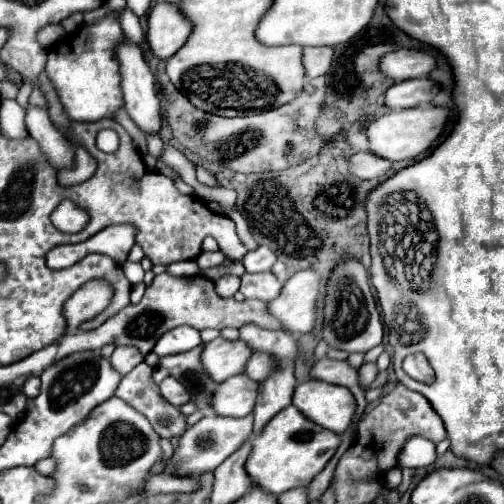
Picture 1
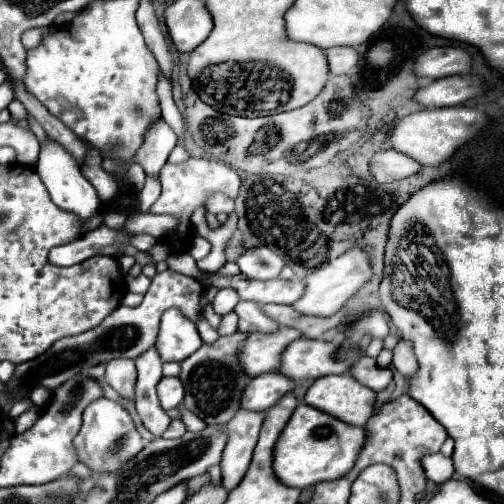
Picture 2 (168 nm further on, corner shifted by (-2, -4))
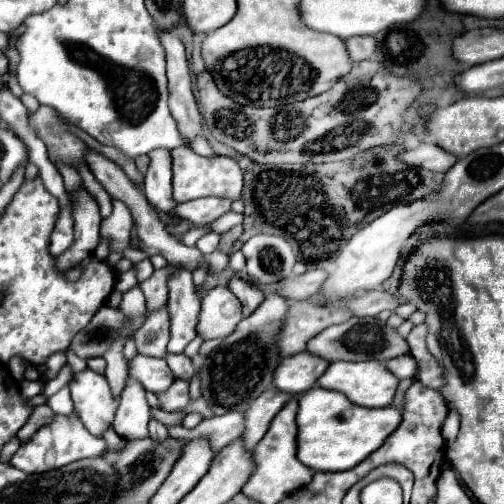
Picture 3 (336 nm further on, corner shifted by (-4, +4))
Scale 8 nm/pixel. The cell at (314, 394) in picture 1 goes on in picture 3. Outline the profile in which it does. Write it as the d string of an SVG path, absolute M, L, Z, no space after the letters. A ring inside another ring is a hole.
M368 360L368 362L336 362L326 368L326 372L320 376L316 382L320 388L336 390L348 396L352 404L356 406L366 406L366 408L384 408L392 402L394 390L398 386L398 378L386 370L386 366L378 360Z

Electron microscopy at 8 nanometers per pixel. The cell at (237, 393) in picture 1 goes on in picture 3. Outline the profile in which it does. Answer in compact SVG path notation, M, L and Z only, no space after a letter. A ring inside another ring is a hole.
M308 352L286 356L272 374L272 386L286 394L306 392L316 384L316 380L324 374L326 368L326 360L310 356Z

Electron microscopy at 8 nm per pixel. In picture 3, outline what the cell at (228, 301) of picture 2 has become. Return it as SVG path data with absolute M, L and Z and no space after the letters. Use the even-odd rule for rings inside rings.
M216 286L202 298L198 334L204 340L224 338L232 334L240 320L242 320L240 302L232 294L232 290L226 286Z

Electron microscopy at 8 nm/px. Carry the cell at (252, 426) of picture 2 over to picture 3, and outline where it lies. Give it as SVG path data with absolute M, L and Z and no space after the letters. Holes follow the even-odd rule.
M268 388L266 392L262 392L254 402L252 408L248 408L248 412L244 412L244 434L242 434L242 442L244 448L250 452L254 450L254 446L262 440L262 436L268 430L270 420L276 416L276 412L290 400L292 396L284 394L284 392L276 392L274 388Z

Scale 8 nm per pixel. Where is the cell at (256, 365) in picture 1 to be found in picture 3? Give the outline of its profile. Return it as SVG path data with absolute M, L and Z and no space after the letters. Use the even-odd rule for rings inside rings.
M352 316L348 322L344 324L336 324L326 328L324 332L320 332L318 336L310 338L306 344L306 352L328 360L328 362L336 362L336 360L348 360L348 362L362 362L362 360L390 360L396 356L402 356L408 352L408 344L404 338L400 338L396 334L396 330L388 328L384 322L378 322L376 318L358 318Z

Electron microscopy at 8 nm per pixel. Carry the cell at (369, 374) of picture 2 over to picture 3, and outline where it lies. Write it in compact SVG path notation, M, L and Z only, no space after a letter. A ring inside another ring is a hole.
M410 354L398 356L396 360L386 360L386 368L396 378L412 378L412 376L416 376L416 360L412 360Z

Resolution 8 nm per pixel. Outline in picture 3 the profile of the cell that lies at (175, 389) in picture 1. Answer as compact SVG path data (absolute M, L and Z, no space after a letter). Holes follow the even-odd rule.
M138 354L132 364L128 364L128 368L130 376L142 382L142 386L154 394L166 392L172 386L172 380L176 380L164 358L150 358Z

